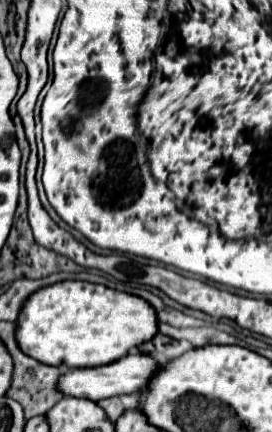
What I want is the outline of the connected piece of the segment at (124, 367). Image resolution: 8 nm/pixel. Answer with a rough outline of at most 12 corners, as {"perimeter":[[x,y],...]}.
{"perimeter":[[145,354],[59,376],[65,396],[137,394],[157,372]]}

